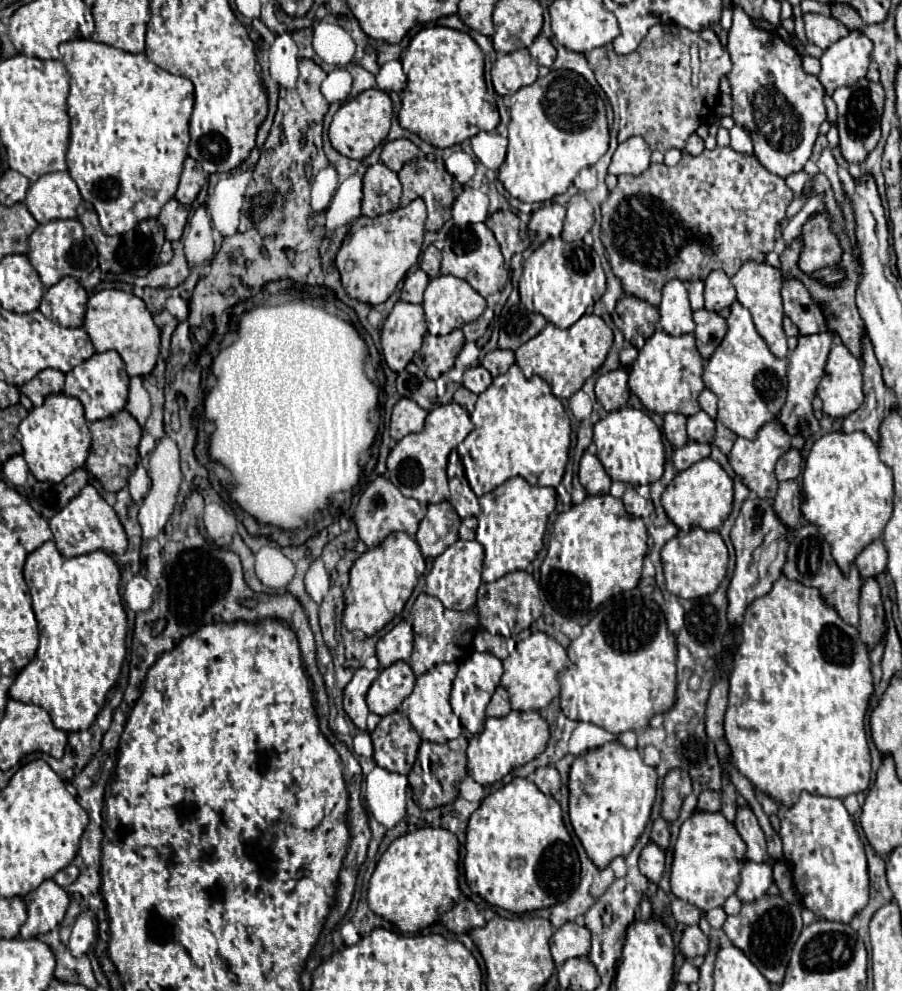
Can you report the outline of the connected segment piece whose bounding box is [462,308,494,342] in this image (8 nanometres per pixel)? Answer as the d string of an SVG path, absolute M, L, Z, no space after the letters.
M486 308L486 310L484 310L484 314L482 314L480 318L476 318L476 320L474 320L474 322L470 322L470 324L466 324L466 326L462 328L462 332L464 332L466 340L468 340L468 342L476 342L476 340L486 332L486 328L488 328L488 324L490 324L490 320L492 320L492 316L494 316L492 308Z

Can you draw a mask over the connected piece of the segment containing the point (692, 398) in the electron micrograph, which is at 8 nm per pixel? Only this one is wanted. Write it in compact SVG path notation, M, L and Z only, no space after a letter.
M656 330L644 344L644 348L638 352L638 358L634 360L630 368L630 390L640 398L640 402L656 412L680 412L684 416L692 416L700 410L698 406L698 394L702 392L702 356L694 344L692 334L672 336L664 330Z

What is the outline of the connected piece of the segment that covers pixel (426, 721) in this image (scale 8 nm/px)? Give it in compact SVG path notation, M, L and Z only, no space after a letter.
M446 662L446 664L434 666L432 670L428 670L426 674L422 674L416 680L414 692L402 702L402 712L410 718L410 722L414 724L418 734L422 736L422 740L444 744L444 742L454 740L462 734L460 720L454 716L454 712L450 708L450 702L448 702L452 680L456 678L456 674L458 674L458 664L456 662Z

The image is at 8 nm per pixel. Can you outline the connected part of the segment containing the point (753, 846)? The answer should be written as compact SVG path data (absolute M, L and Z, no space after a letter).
M748 804L738 808L734 824L736 824L740 836L744 838L746 846L748 846L746 858L752 860L752 862L766 862L768 860L768 854L766 854L766 838L764 838L764 832L762 832L760 824L758 824L756 814L752 812L752 808Z

